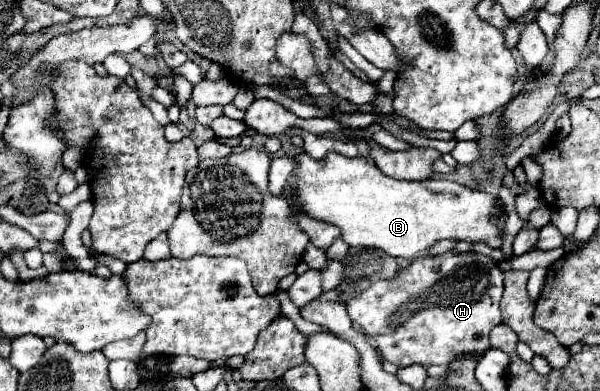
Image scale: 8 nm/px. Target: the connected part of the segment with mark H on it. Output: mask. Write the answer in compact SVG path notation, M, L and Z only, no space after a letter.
M445 252L439 256L419 256L407 268L399 270L393 280L375 282L363 294L347 302L351 320L361 320L361 328L369 336L379 336L379 350L385 360L397 364L399 368L421 364L447 364L459 352L483 354L489 350L489 332L493 326L501 324L499 300L503 294L503 270L489 256L477 252Z

